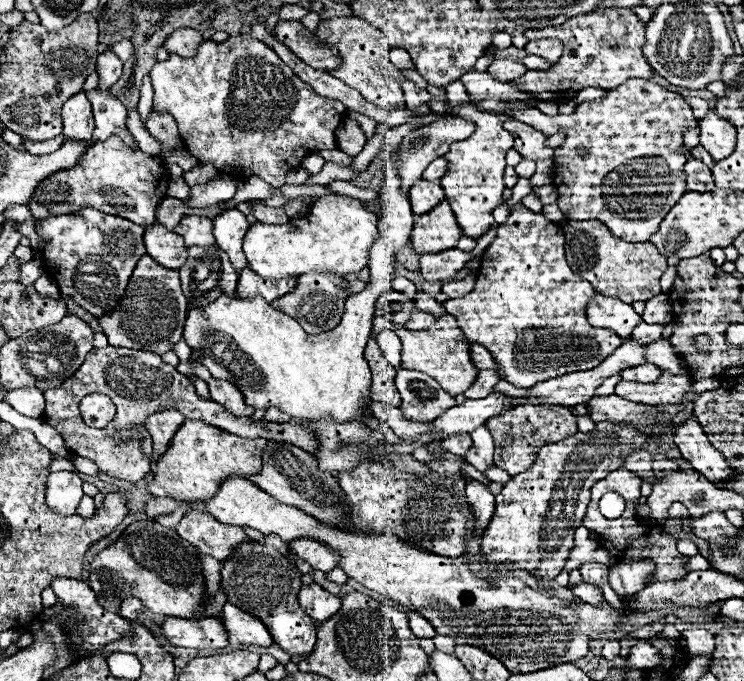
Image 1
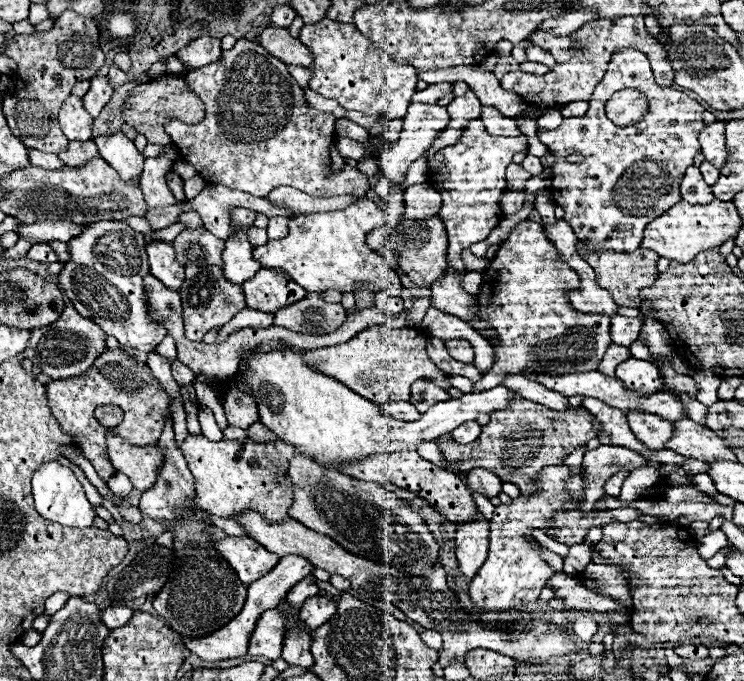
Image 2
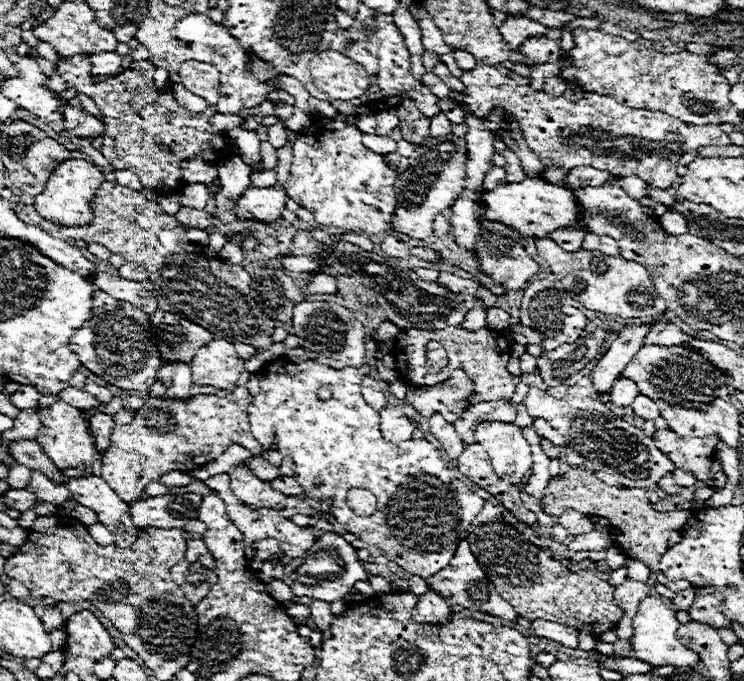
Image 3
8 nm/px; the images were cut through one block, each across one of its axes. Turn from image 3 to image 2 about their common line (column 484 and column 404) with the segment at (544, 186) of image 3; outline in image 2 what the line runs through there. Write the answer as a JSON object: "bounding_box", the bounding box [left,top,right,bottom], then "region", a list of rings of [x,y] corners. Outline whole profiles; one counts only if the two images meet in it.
{"bounding_box":[404,184,442,220],"region":[[[414,184],[404,190],[404,218],[406,220],[428,220],[438,214],[442,206],[440,192],[430,184]]]}

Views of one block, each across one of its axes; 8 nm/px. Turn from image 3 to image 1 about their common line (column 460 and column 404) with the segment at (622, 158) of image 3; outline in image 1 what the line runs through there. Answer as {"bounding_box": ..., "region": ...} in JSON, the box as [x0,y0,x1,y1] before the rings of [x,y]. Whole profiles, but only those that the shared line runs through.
{"bounding_box":[314,18,408,112],"region":[[[336,18],[336,20],[322,20],[314,34],[318,40],[336,48],[338,54],[342,56],[342,64],[328,74],[342,80],[350,88],[356,88],[368,102],[388,112],[404,108],[404,92],[400,84],[408,78],[402,76],[402,72],[394,68],[394,64],[390,62],[388,58],[390,46],[378,28],[372,28],[372,24],[360,18]]]}

